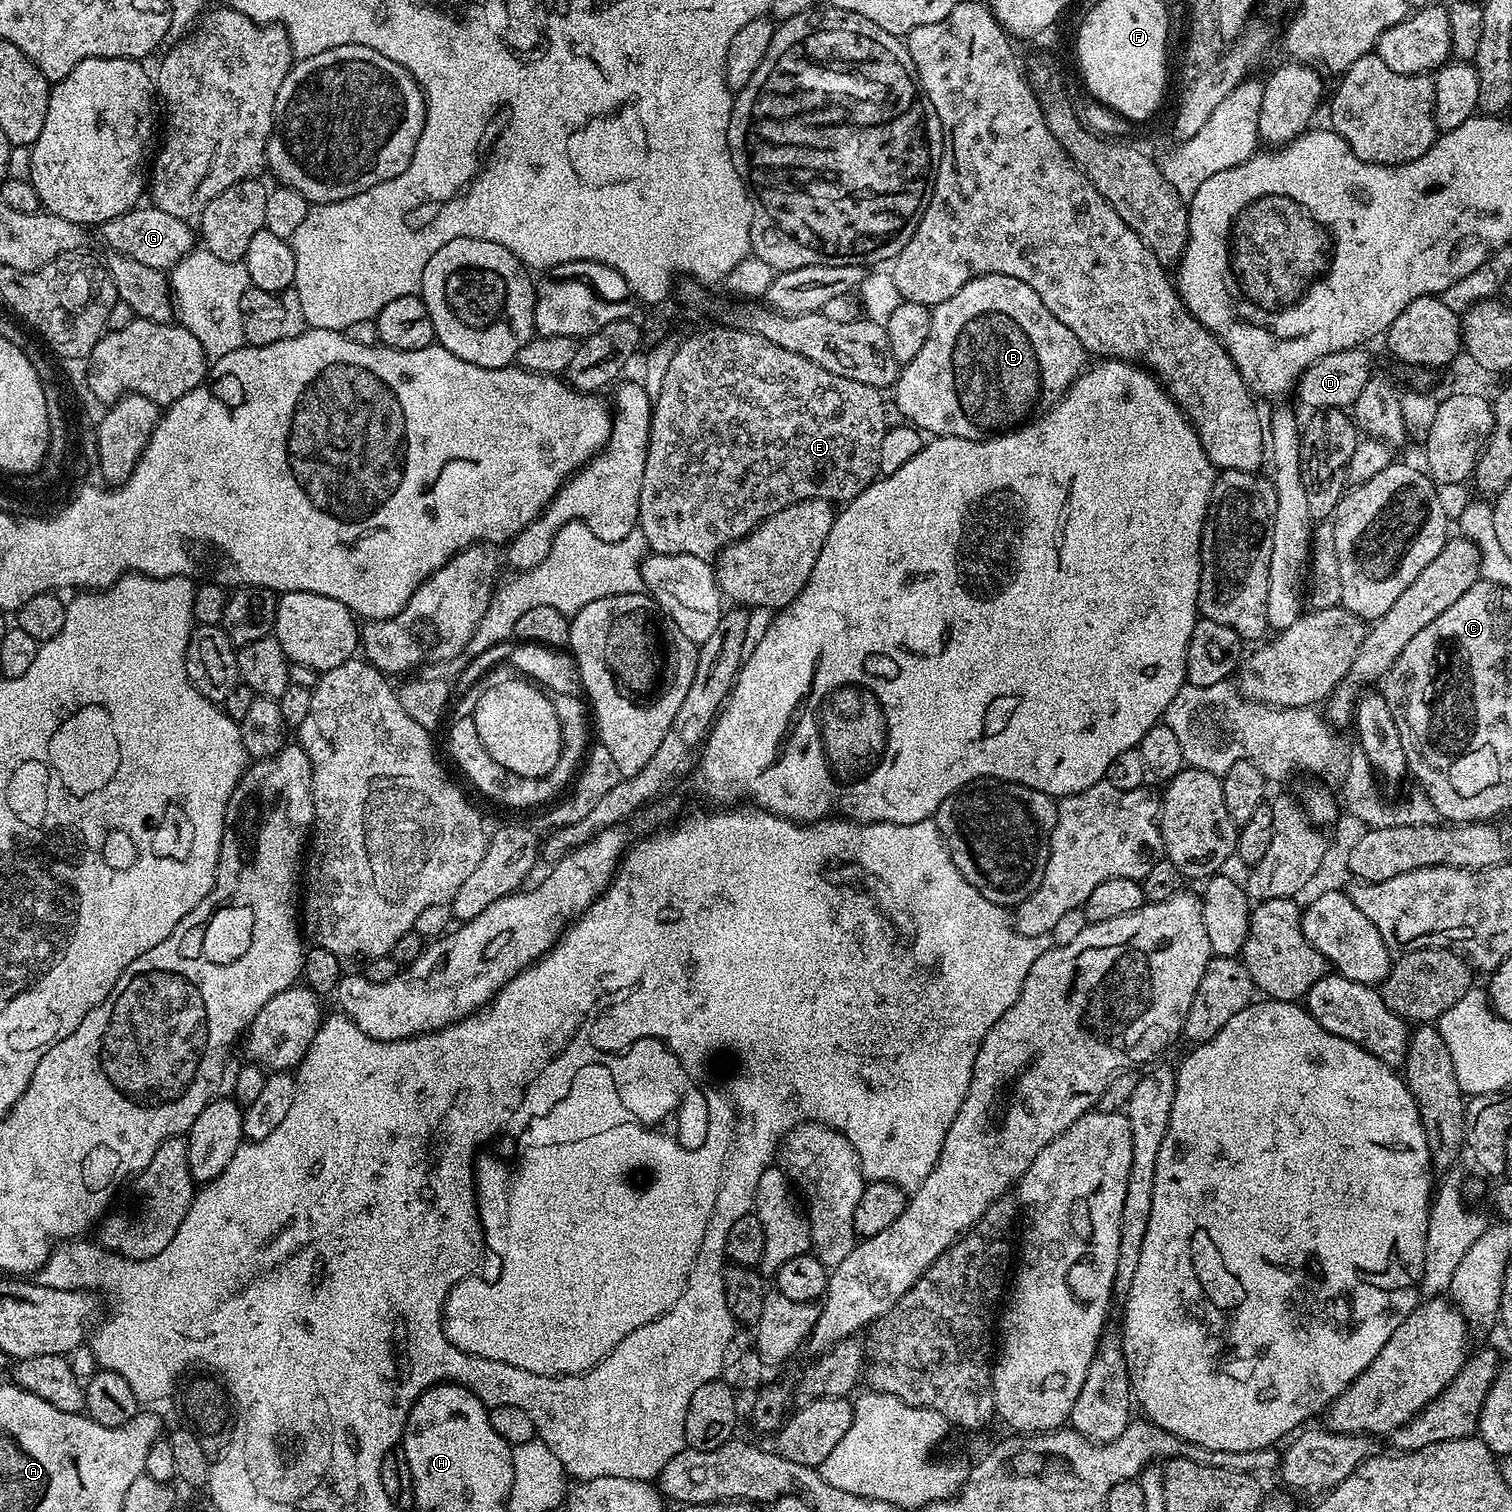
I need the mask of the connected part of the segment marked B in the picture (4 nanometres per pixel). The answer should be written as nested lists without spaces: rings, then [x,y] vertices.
[[[1006,274],[974,278],[966,282],[958,294],[932,308],[930,334],[926,342],[922,342],[922,350],[899,369],[896,377],[896,408],[905,416],[901,417],[921,433],[987,440],[1053,408],[1084,371],[1084,359],[1084,347],[1074,338],[1074,330],[1062,326],[1062,322],[1046,310],[1046,302],[1042,302],[1026,282],[1018,282],[1018,278]]]

